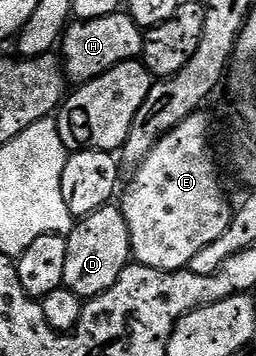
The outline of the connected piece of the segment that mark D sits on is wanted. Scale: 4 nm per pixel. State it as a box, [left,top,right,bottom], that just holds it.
[64,204,132,299]

